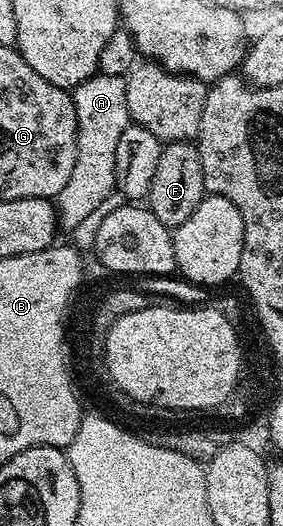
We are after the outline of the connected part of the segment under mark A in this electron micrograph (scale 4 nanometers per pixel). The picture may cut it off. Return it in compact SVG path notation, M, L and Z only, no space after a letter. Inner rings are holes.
M96 73L80 86L74 87L71 99L77 108L77 164L73 164L73 176L57 199L57 222L64 231L77 228L96 208L101 208L107 198L116 193L115 165L117 143L121 132L132 125L129 108L125 104L126 77L118 78Z

